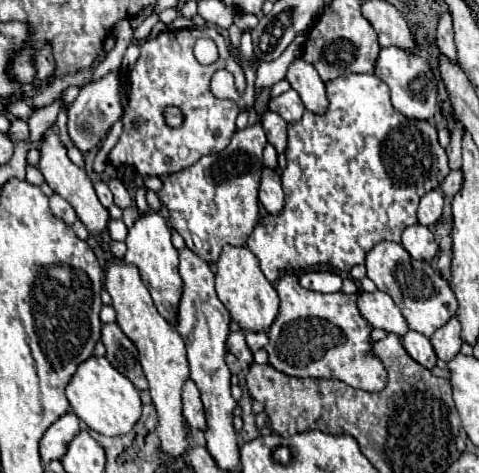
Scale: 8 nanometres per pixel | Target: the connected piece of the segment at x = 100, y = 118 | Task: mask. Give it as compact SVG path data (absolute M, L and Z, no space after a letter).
M107 74L99 82L87 84L81 88L77 100L69 108L69 122L67 122L67 132L71 142L75 144L77 150L89 152L101 144L101 140L107 136L109 128L123 116L121 100L119 100L119 76L117 74Z

